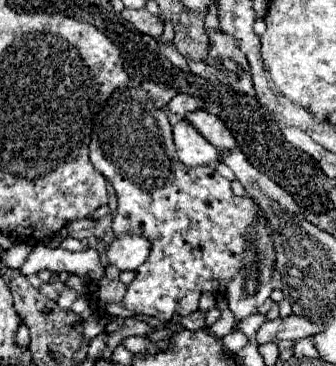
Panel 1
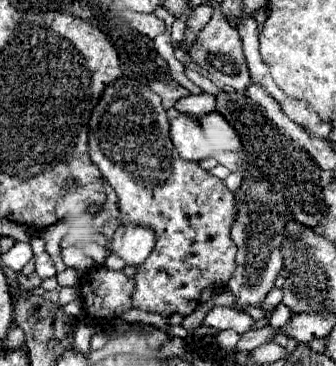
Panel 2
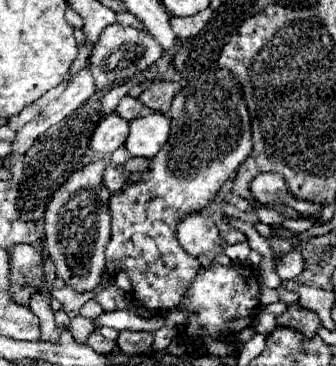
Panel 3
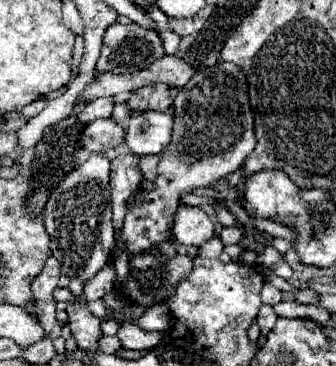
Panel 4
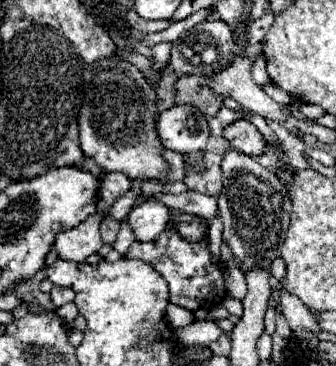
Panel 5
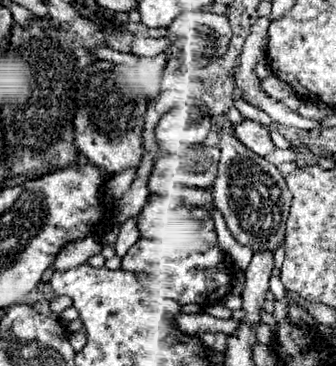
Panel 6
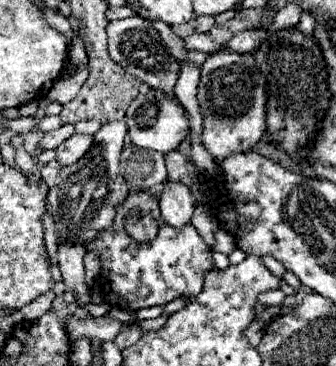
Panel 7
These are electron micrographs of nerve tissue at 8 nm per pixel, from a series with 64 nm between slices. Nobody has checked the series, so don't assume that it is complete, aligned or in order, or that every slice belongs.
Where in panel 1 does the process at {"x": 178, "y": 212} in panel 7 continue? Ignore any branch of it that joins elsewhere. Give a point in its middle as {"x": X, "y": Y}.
{"x": 128, "y": 253}

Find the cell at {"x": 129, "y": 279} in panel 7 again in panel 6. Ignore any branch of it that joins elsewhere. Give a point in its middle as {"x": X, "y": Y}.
{"x": 197, "y": 273}

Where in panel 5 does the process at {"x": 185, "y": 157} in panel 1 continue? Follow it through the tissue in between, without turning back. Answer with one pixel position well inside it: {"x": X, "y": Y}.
{"x": 182, "y": 130}

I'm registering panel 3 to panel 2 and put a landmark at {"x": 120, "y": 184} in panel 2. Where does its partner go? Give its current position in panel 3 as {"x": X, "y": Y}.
{"x": 215, "y": 184}

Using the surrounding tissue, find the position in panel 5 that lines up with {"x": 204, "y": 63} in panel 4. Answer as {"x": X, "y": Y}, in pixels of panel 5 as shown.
{"x": 131, "y": 63}

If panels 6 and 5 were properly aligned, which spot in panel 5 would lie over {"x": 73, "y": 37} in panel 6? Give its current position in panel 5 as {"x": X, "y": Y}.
{"x": 73, "y": 32}

